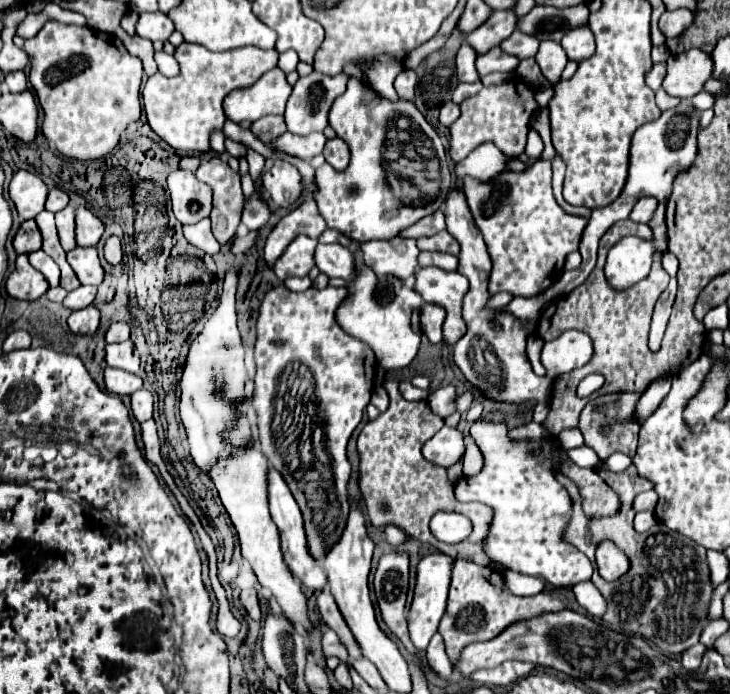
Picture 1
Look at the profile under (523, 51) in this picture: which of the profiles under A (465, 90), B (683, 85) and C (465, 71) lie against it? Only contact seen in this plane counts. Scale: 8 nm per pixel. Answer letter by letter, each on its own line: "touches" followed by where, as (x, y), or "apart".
A: apart
B: apart
C: apart

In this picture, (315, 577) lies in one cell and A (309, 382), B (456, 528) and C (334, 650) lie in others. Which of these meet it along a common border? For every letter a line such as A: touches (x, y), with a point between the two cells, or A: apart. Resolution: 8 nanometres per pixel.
A: touches (300, 512)
B: apart
C: apart

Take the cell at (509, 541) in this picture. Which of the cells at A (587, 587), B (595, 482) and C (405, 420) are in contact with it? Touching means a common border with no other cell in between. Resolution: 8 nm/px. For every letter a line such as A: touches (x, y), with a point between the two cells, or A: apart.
A: touches (582, 580)
B: touches (558, 459)
C: touches (486, 533)

